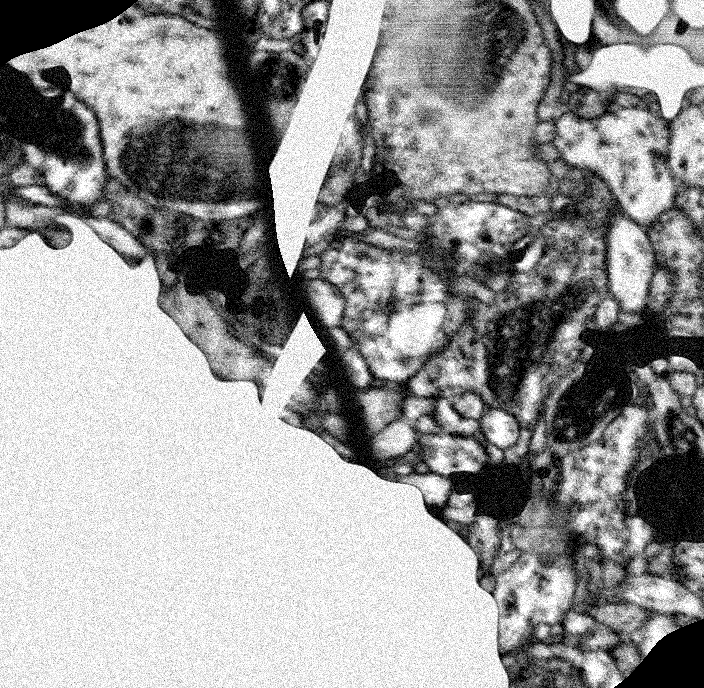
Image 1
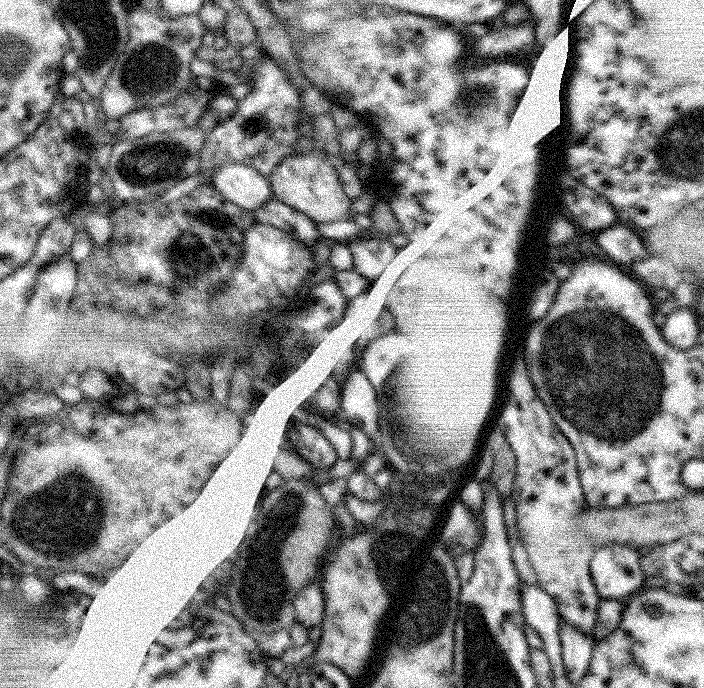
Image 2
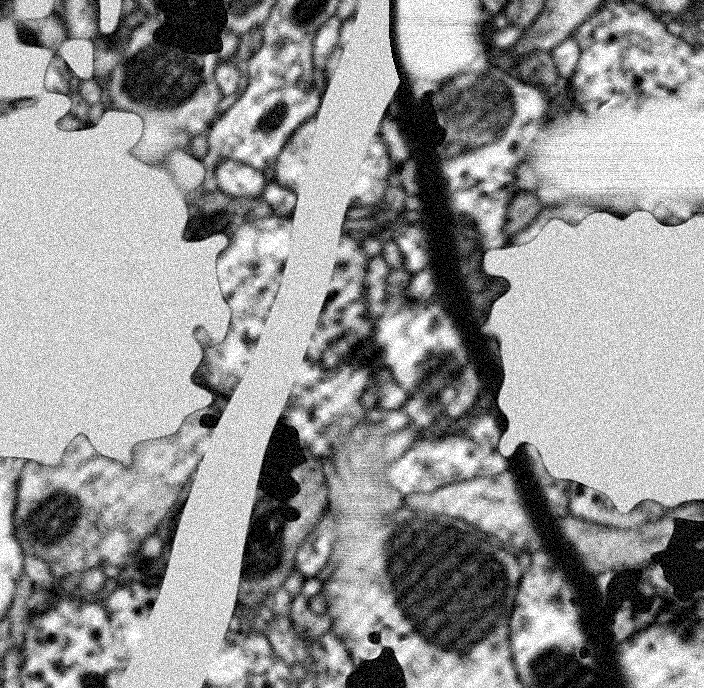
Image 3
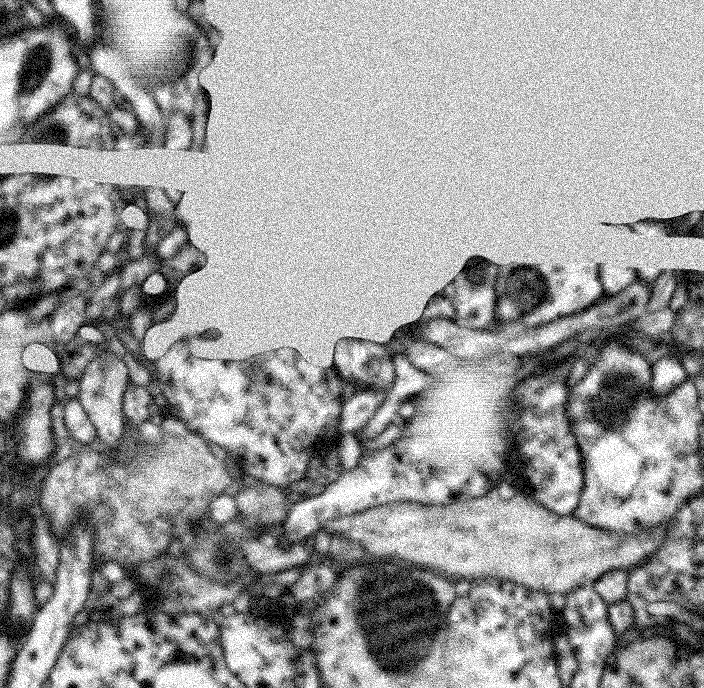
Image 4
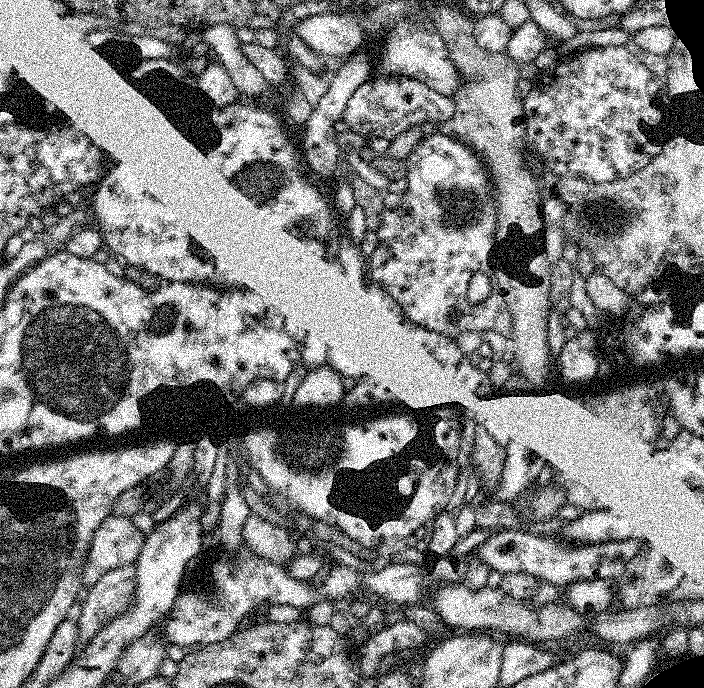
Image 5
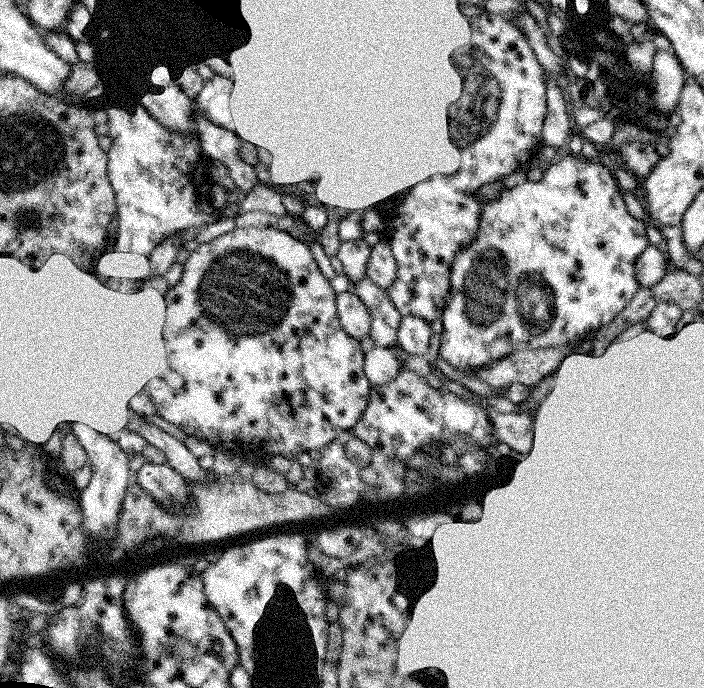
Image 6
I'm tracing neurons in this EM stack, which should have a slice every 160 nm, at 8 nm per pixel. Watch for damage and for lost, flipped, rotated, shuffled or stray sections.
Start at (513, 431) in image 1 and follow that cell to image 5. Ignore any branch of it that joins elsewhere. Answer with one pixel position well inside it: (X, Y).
(160, 567)

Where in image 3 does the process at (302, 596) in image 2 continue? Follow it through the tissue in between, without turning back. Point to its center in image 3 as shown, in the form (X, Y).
(315, 554)

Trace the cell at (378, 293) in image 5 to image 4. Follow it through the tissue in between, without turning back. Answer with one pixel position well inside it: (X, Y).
(362, 407)

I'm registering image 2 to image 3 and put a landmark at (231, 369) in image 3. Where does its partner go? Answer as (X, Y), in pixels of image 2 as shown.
(246, 374)

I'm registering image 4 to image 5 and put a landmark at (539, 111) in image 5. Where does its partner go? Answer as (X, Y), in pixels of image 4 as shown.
(523, 598)

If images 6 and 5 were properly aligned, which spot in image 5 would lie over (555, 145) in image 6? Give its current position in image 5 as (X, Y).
(85, 247)

